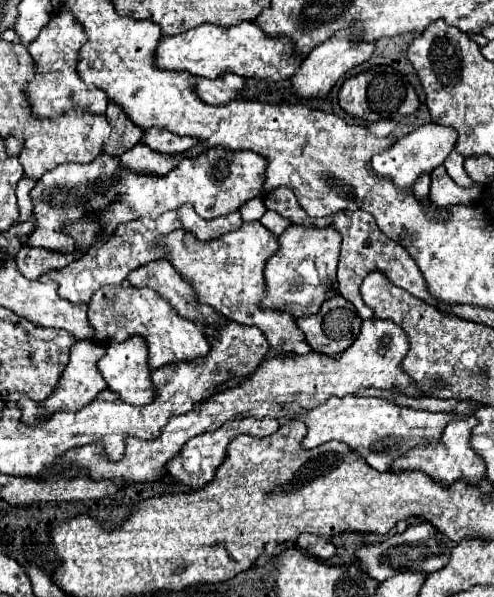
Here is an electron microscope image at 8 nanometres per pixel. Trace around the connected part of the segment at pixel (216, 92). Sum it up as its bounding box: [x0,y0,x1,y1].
[197,73,245,105]

